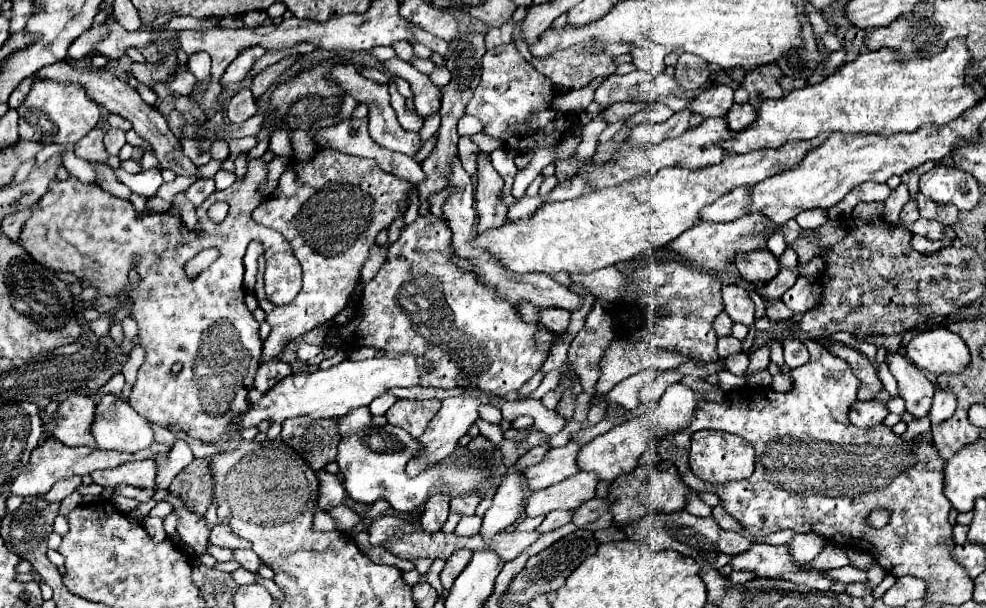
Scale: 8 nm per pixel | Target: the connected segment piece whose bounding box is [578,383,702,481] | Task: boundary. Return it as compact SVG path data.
M674 383L666 389L666 393L662 395L660 405L652 411L652 413L644 413L640 417L628 419L616 427L612 427L608 433L598 435L596 439L592 439L590 443L586 443L580 449L578 455L578 467L582 471L592 471L596 473L598 481L614 481L616 477L620 477L622 473L630 473L636 465L638 459L648 451L650 441L654 441L654 433L670 433L670 431L678 431L690 425L692 421L692 413L698 405L698 401L702 399L700 393L690 391L688 387L684 387L682 383Z

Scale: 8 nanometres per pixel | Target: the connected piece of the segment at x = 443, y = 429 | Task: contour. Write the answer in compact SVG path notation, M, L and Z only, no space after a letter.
M468 391L460 397L448 397L442 401L442 409L438 411L438 415L428 423L424 435L420 435L416 441L422 443L424 447L424 455L420 455L420 459L412 459L412 463L408 463L406 471L408 475L420 475L420 471L424 471L424 467L428 467L428 463L436 463L436 459L444 459L448 455L452 455L458 447L458 439L462 435L466 435L468 427L474 425L474 421L478 419L478 407L486 405L490 399L490 393L482 391L480 397L472 397Z

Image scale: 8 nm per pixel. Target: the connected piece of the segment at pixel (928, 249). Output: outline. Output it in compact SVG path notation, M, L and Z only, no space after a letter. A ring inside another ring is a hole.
M912 235L912 247L914 247L916 251L924 253L924 255L932 255L932 253L936 253L938 249L942 249L942 247L948 247L948 245L952 245L952 241L950 241L950 239L928 241L928 239L920 237L920 235Z

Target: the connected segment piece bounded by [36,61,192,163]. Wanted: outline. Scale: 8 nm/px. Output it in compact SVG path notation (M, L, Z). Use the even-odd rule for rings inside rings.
M60 61L60 63L54 63L54 65L48 65L44 67L42 71L36 71L36 77L38 79L52 79L52 81L62 81L62 83L72 83L72 85L78 85L78 87L84 87L84 91L90 95L90 99L94 99L96 103L104 105L110 113L116 113L116 115L122 115L124 119L128 119L134 127L134 131L144 139L148 141L152 147L154 147L154 155L158 157L160 163L192 163L184 153L182 153L182 145L180 141L174 137L174 133L170 131L166 119L162 117L160 111L156 111L154 107L146 105L142 101L142 97L138 95L136 89L132 89L128 83L122 83L120 79L116 79L112 73L108 73L106 69L90 69L88 67L88 73L82 73L82 69L74 67L72 63L68 61Z

